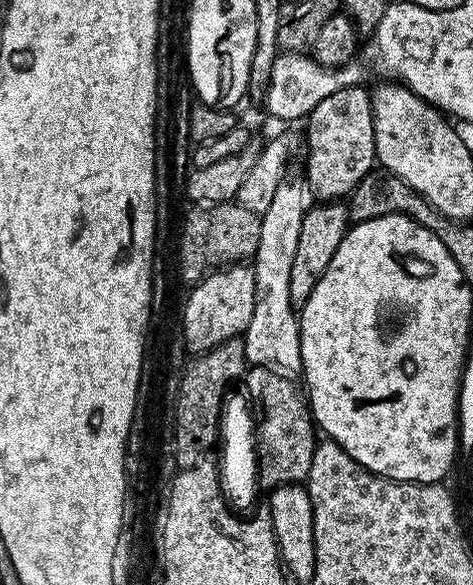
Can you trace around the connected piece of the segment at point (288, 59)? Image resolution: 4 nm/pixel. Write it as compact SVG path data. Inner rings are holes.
M281 52L275 58L275 66L271 66L271 78L264 90L263 101L265 100L265 108L271 115L278 116L281 120L297 120L300 116L301 119L308 117L309 112L315 110L315 106L319 106L319 102L323 102L323 98L335 94L335 90L361 86L365 83L365 68L360 62L345 64L341 68L325 68L322 64L317 63L312 55L299 52Z

